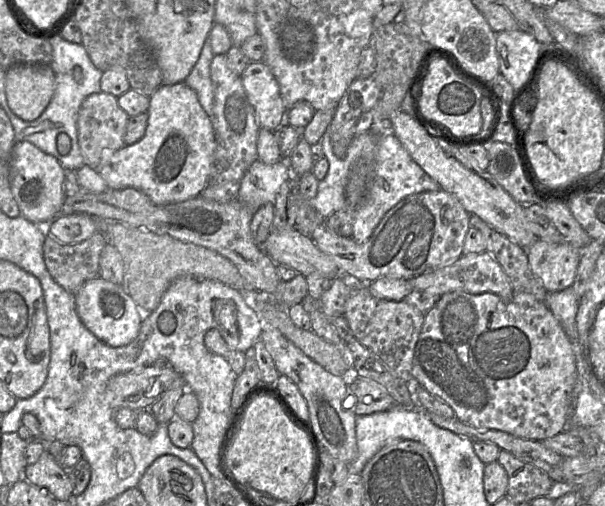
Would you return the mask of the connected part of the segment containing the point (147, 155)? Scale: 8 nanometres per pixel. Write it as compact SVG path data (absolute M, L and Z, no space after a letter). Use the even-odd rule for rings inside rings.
M180 82L162 84L150 96L148 122L144 136L131 145L115 151L107 163L96 168L109 189L135 188L147 195L156 205L178 203L199 196L206 186L216 151L215 131L211 117L202 108L196 93Z

